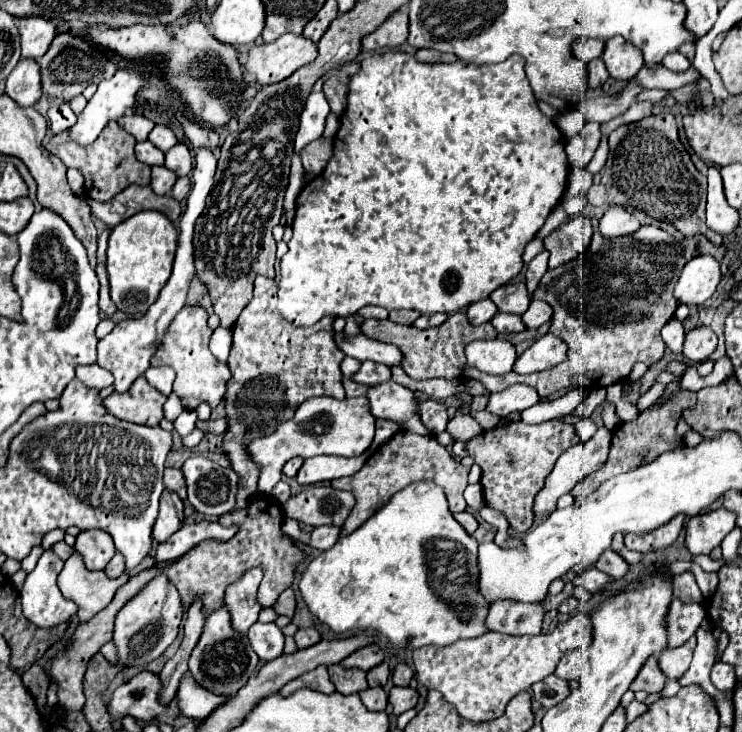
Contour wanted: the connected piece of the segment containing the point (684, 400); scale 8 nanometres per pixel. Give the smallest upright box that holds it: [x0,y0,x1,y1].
[573,382,697,496]

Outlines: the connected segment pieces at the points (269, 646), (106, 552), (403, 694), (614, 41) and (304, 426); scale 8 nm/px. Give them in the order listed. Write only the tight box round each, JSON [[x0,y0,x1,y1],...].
[[249,622,285,662],[73,530,115,570],[389,686,417,716],[601,36,643,80],[247,396,375,494]]

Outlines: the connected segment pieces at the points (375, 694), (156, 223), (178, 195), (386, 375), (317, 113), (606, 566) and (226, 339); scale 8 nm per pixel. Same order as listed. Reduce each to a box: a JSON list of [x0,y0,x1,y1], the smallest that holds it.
[[359,686,387,712],[107,210,177,318],[171,176,191,202],[353,362,391,386],[295,92,329,154],[595,550,629,582],[209,328,231,362]]

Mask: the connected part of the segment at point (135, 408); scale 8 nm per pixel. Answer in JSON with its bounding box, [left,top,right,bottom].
[103,376,167,426]

